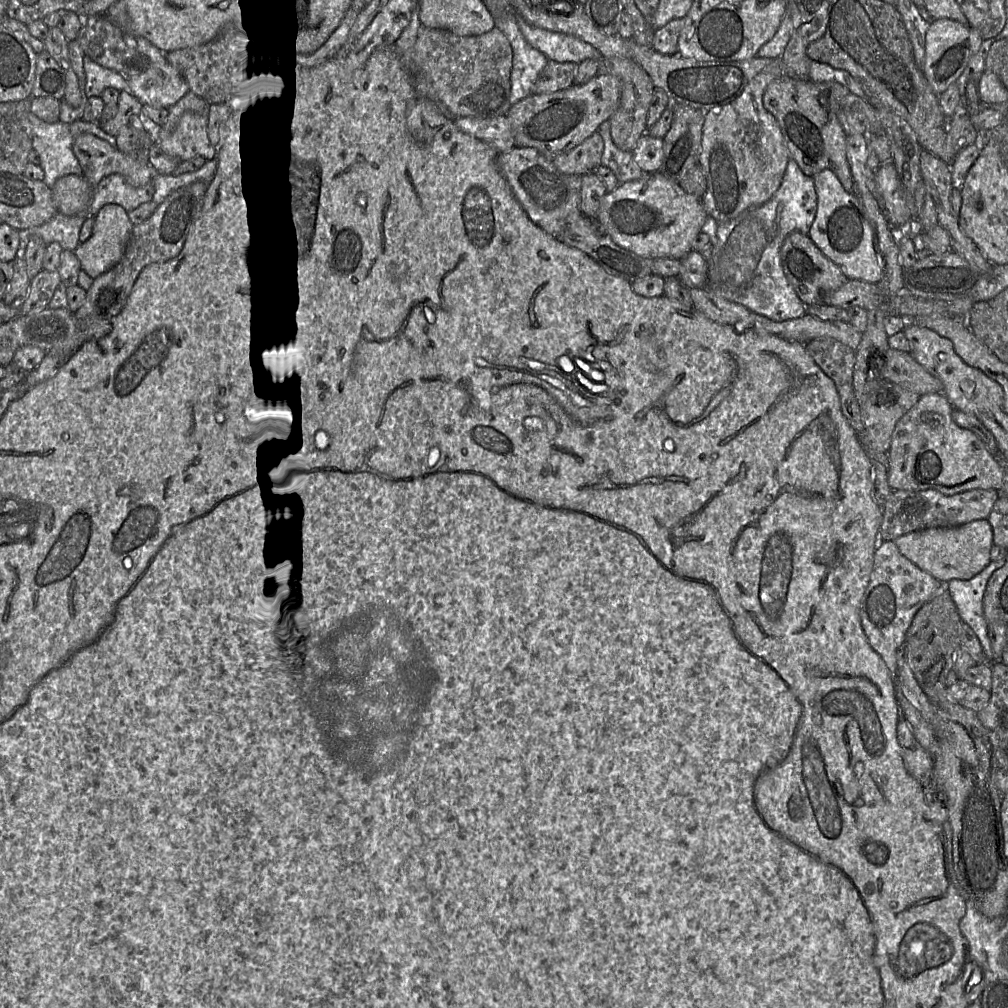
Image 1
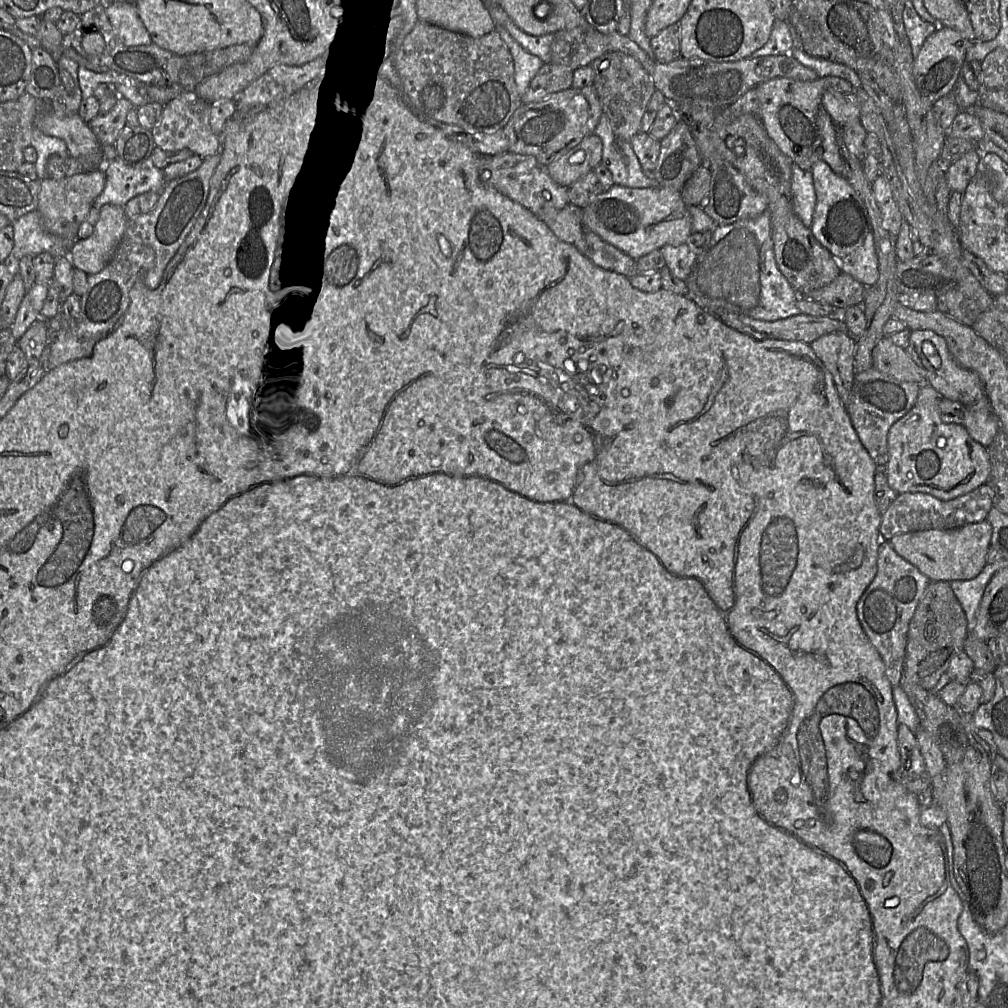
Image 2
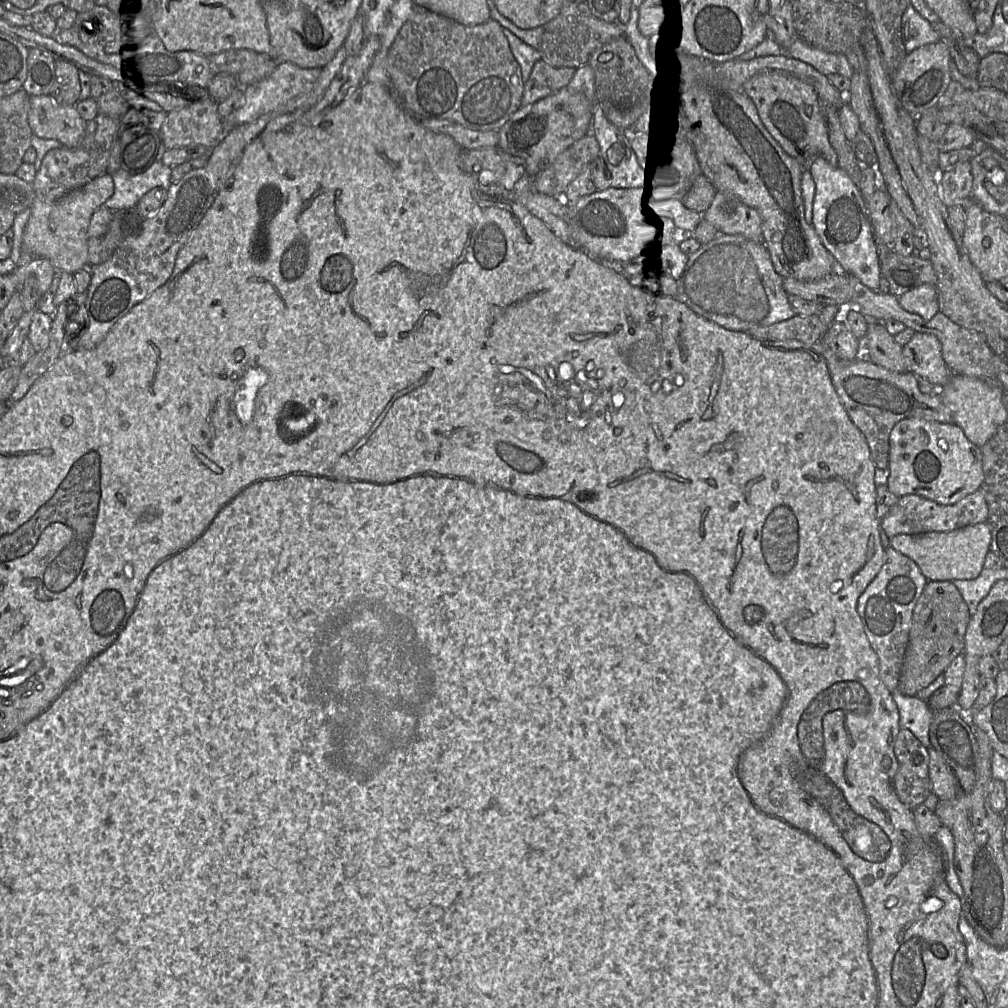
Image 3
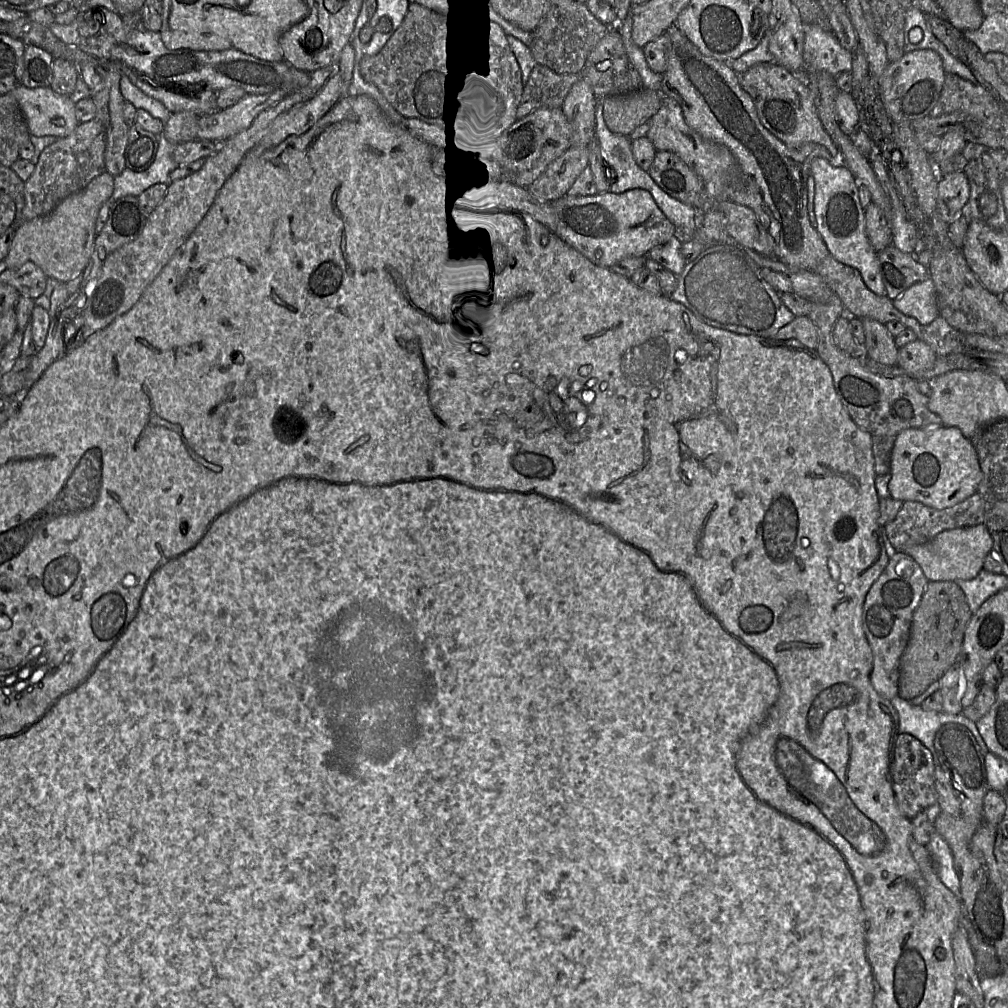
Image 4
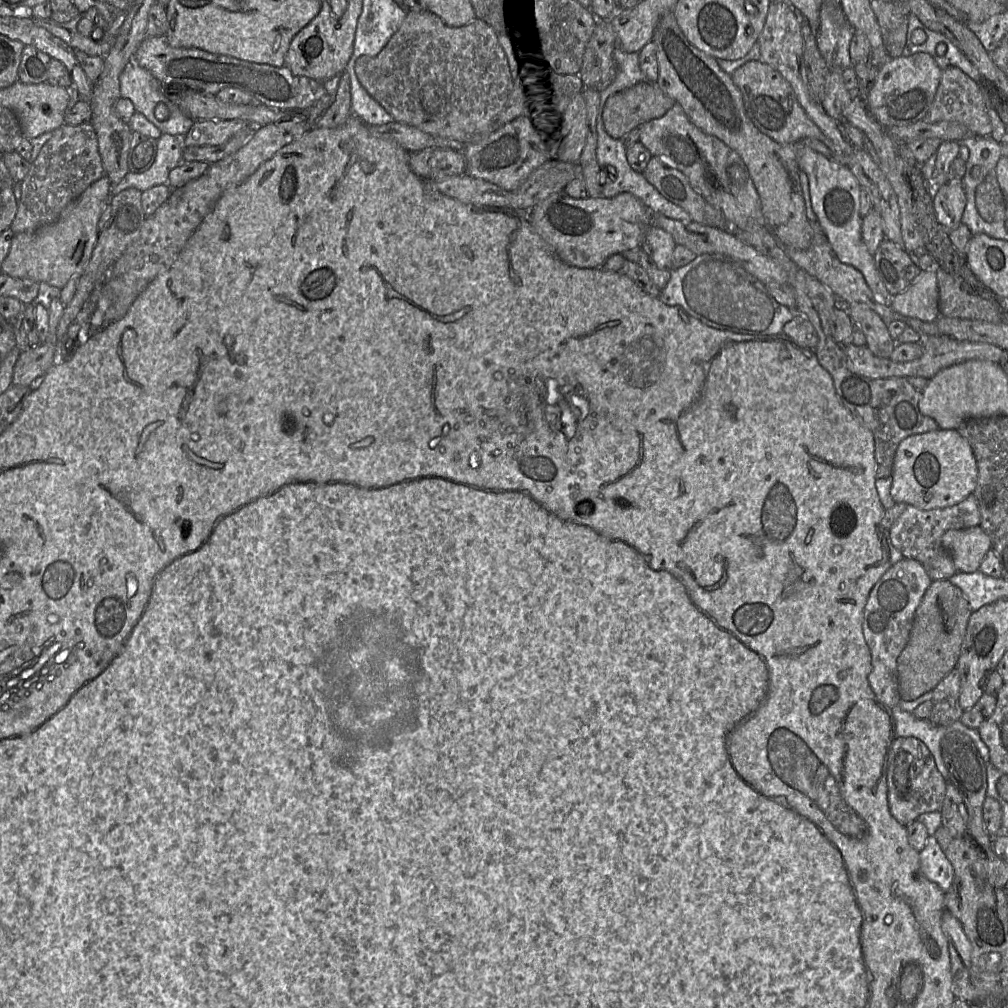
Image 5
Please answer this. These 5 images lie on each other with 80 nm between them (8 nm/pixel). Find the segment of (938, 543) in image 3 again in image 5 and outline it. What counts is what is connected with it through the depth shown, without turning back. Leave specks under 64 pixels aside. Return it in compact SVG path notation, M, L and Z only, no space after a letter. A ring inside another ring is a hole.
M980 526L951 529L942 537L942 545L952 556L957 572L973 573L993 547L992 538Z

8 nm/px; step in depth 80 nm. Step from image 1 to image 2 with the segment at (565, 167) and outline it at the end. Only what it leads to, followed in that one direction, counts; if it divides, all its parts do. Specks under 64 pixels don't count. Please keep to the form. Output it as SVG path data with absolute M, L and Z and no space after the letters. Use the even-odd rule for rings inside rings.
M593 133L546 166L554 182L569 187L601 163L602 141Z

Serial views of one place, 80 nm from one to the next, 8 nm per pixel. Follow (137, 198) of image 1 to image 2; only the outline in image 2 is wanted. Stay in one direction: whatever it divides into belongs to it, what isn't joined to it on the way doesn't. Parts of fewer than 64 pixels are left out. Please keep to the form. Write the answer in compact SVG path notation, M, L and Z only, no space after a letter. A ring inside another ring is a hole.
M116 157L106 161L102 169L106 184L95 199L93 208L100 210L103 205L124 206L134 197L146 192L161 192L166 181L164 171L154 166L151 157L140 165L129 165Z

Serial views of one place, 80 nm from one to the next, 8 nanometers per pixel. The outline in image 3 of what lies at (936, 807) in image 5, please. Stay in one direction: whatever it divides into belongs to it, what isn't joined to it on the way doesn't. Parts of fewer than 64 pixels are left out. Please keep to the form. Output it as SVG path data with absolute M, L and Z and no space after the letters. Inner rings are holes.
M900 729L895 746L898 769L894 788L899 800L911 810L924 803L932 792L929 753L908 729Z

